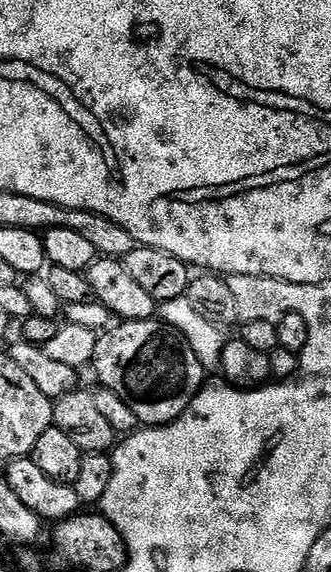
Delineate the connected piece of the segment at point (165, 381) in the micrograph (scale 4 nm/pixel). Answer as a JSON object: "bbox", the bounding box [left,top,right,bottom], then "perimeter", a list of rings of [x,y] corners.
{"bbox":[92,319,207,426],"perimeter":[[[160,319],[127,320],[102,331],[97,337],[97,349],[93,355],[92,367],[97,368],[100,387],[115,390],[131,410],[135,410],[138,421],[145,426],[170,424],[175,422],[191,406],[198,392],[207,383],[207,371],[200,364],[199,358],[185,340],[174,328]]]}

